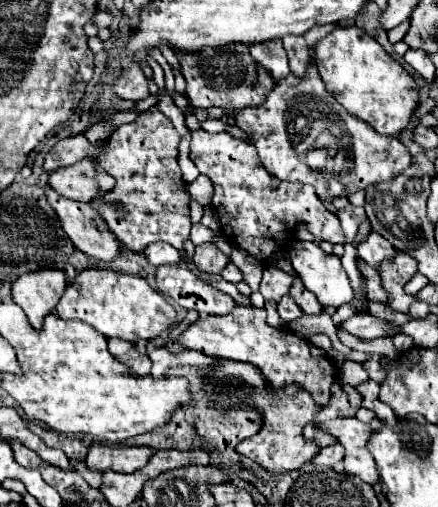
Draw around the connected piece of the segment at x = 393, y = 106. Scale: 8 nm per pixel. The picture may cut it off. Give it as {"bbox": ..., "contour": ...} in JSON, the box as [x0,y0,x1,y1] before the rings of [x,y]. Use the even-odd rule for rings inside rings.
{"bbox":[315,26,421,136],"contour":[[[357,26],[335,28],[315,46],[315,64],[327,90],[353,116],[359,116],[379,134],[399,136],[411,122],[413,112],[421,104],[415,80],[405,68],[389,56],[377,40]]]}

